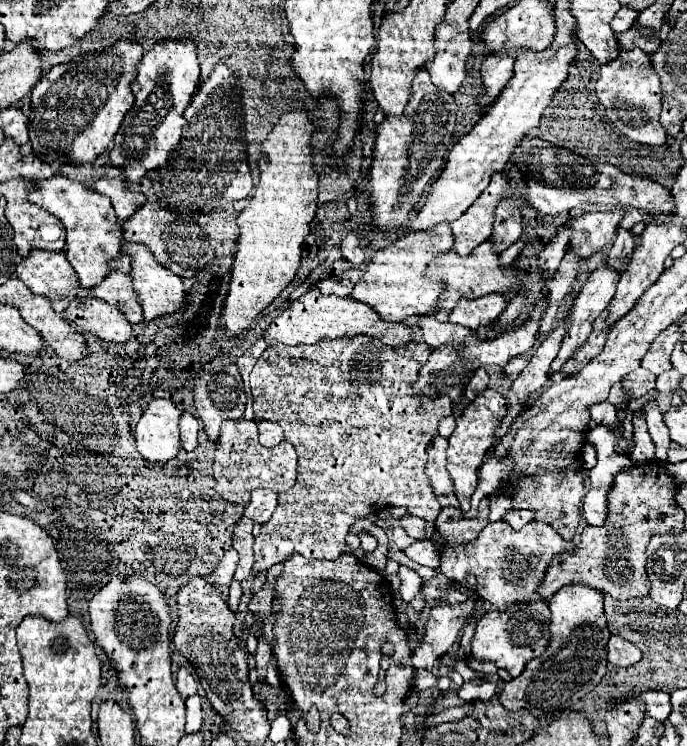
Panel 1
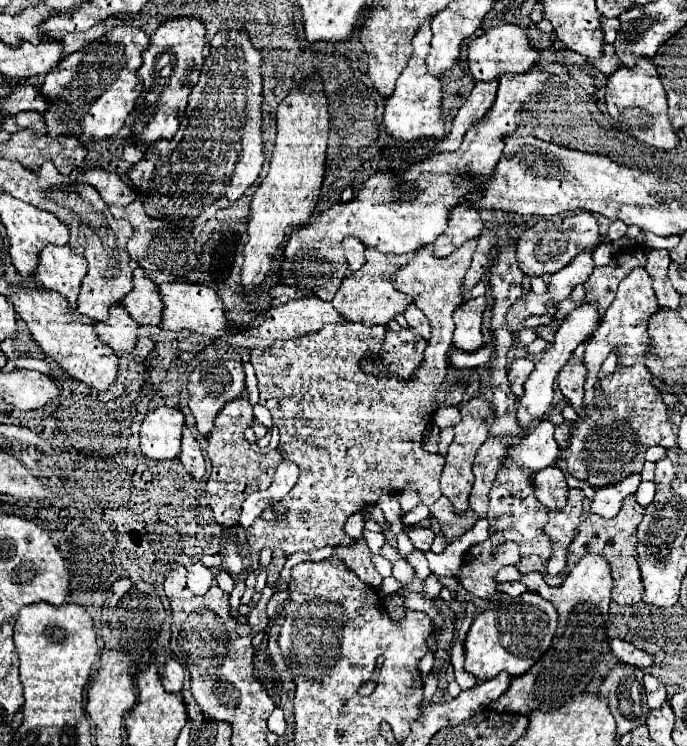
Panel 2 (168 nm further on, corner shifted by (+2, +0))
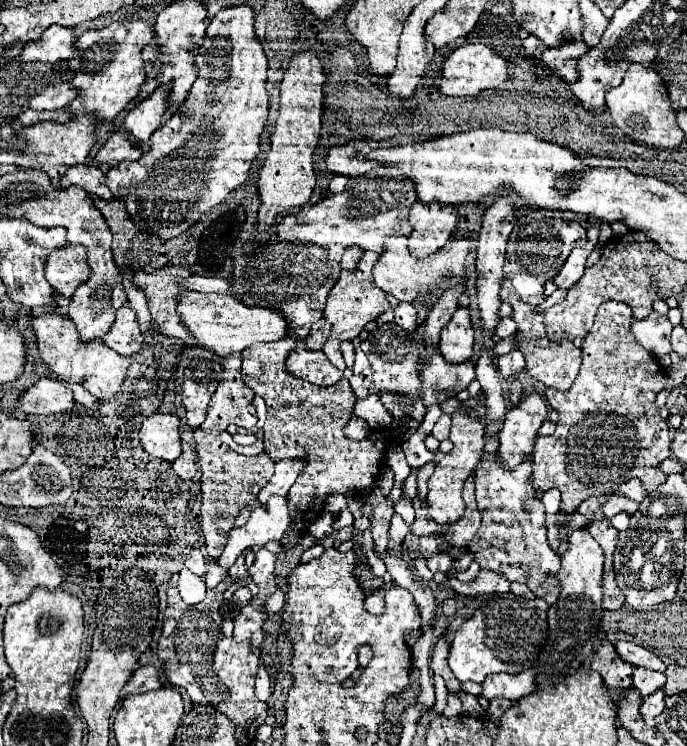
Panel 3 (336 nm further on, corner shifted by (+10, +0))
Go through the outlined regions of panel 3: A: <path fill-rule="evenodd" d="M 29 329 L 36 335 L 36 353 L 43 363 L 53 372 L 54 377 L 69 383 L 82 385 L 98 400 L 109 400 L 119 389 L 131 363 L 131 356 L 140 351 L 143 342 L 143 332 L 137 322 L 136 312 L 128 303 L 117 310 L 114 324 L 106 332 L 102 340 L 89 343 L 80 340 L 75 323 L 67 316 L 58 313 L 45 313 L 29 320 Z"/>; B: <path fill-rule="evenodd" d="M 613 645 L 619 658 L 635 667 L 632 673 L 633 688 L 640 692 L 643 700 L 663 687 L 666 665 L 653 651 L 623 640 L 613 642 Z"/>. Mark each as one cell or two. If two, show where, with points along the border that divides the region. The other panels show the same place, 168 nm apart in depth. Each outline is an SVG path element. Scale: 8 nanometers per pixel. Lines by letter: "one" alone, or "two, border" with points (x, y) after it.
A: two, border (101, 341), (119, 354), (130, 356)
B: two, border (635, 668), (641, 666), (664, 673)

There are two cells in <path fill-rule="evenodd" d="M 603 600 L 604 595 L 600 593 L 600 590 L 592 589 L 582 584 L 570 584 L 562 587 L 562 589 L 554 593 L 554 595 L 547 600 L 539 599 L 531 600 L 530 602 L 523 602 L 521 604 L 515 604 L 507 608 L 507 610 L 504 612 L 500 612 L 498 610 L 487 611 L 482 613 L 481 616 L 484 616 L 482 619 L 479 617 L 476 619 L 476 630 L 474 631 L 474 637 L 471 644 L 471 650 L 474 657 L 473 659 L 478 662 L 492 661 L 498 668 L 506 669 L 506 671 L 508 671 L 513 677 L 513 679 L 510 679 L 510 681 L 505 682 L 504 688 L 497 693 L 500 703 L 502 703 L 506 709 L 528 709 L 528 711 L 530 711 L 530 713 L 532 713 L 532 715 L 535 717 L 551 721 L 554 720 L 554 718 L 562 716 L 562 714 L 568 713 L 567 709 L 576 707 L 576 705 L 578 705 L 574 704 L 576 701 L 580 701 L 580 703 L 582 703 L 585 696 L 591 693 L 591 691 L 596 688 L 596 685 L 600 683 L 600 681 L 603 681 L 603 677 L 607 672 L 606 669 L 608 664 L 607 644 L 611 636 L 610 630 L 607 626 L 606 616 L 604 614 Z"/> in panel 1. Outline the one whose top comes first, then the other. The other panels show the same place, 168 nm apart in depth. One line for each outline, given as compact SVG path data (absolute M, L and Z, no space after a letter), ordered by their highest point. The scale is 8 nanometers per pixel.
M582 584L565 585L547 599L551 614L548 646L539 657L526 662L524 670L505 682L504 688L498 691L498 699L506 709L528 709L535 717L551 721L568 713L567 709L576 707L576 701L582 703L585 696L603 681L608 664L607 644L611 636L604 614L603 600L604 595L600 590Z
M531 600L515 604L504 612L498 610L482 613L476 619L471 650L476 661L492 661L498 668L506 669L514 678L524 670L526 662L539 657L549 643L551 614L547 600Z

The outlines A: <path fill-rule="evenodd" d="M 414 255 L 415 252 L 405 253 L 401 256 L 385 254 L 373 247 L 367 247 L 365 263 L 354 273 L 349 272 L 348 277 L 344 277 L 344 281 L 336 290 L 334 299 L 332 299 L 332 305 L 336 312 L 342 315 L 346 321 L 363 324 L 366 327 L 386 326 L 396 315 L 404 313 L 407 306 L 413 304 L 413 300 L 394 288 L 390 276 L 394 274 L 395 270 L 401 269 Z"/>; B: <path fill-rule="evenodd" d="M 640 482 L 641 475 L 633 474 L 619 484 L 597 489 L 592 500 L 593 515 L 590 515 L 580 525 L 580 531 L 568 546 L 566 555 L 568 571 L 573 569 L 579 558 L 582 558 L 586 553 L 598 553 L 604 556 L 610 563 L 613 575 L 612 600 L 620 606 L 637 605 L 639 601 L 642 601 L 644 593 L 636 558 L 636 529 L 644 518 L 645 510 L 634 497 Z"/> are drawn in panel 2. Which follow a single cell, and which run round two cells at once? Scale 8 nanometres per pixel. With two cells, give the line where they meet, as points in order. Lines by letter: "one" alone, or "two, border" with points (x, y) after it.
A: one
B: two, border (633, 494), (630, 494), (623, 501), (619, 511), (611, 518), (603, 518), (593, 514)

